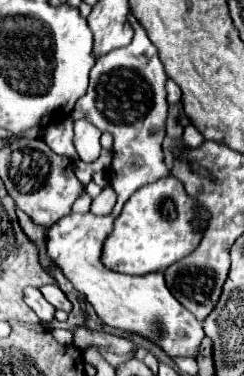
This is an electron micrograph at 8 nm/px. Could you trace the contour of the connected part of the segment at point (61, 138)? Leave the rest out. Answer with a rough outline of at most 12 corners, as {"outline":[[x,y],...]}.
{"outline":[[72,119],[48,125],[42,139],[56,153],[78,155],[72,145]]}

